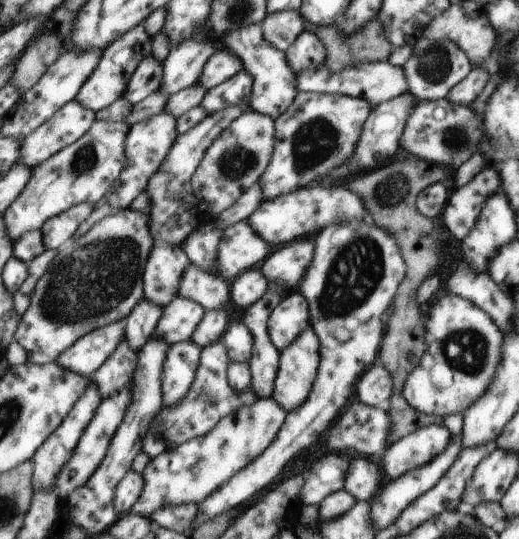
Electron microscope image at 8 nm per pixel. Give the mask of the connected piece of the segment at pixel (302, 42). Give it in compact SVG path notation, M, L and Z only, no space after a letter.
M309 30L301 32L285 53L289 67L296 74L324 65L326 60L326 49L321 38Z

